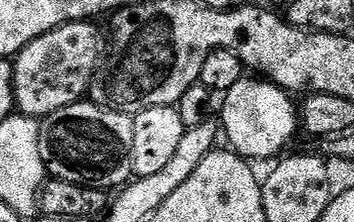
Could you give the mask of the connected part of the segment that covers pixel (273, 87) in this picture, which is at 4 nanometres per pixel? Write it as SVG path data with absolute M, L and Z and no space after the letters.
M245 77L225 92L222 105L223 132L230 141L229 146L236 154L249 161L277 158L280 152L299 132L299 112L297 104L292 103L291 94L281 90L275 83L265 79Z

